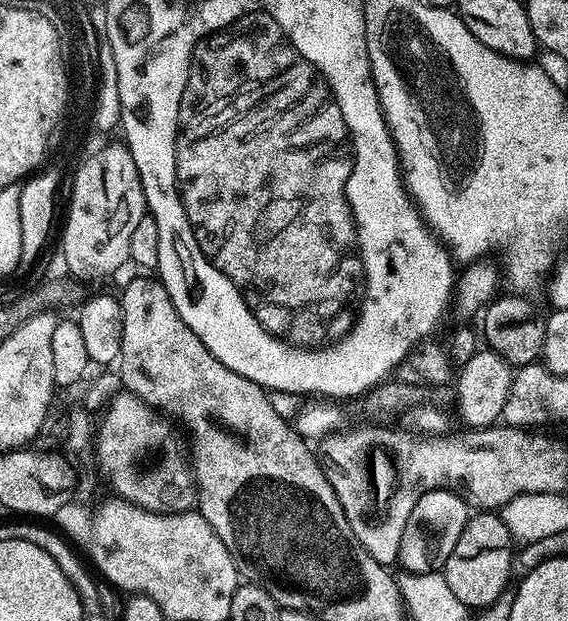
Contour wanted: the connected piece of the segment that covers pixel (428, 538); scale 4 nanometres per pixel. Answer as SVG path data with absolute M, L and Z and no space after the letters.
M445 487L434 489L426 492L425 496L414 504L398 543L398 560L405 571L439 571L449 558L470 517L469 503L463 495L460 497L456 493L458 492Z

